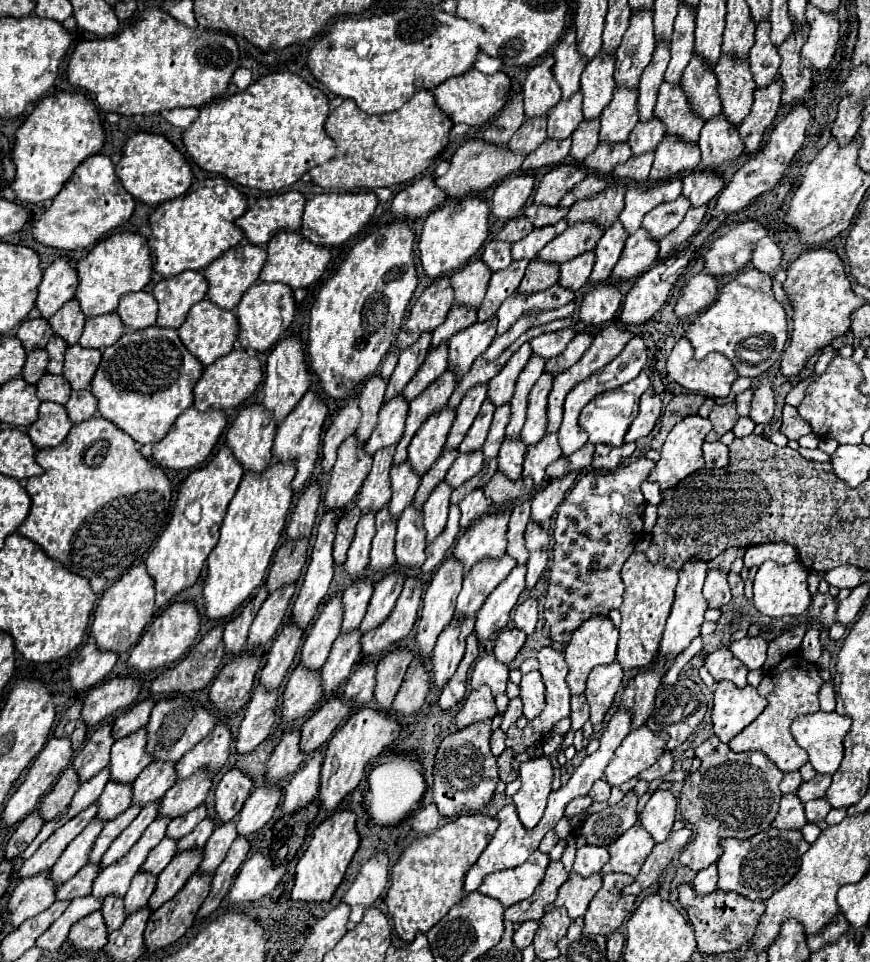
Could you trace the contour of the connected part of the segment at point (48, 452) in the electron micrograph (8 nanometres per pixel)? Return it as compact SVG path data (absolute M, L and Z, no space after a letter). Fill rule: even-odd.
M92 416L90 420L74 424L60 446L38 450L36 462L44 468L44 474L26 482L32 506L24 524L18 526L20 534L42 546L46 556L58 560L64 568L84 578L102 576L106 580L116 580L130 566L144 562L150 544L158 538L160 530L172 516L172 490L166 474L140 456L128 434L102 416Z

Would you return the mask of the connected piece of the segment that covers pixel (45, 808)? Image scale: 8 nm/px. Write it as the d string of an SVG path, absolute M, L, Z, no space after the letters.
M68 766L64 770L64 774L60 776L60 780L56 782L56 786L40 802L40 816L46 822L50 822L54 816L58 816L62 810L66 810L72 796L74 796L74 792L78 790L78 786L80 786L78 774L76 774L76 770L72 766Z

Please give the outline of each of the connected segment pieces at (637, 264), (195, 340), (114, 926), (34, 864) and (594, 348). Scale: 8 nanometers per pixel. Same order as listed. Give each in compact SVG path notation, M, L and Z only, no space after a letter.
M636 230L626 240L622 256L612 270L612 278L634 278L648 270L658 260L658 242L646 234L646 230Z
M204 298L202 302L194 304L186 316L186 322L178 328L178 336L182 344L188 348L192 356L196 356L204 366L212 364L216 358L226 356L232 350L232 344L238 338L238 320L234 312L226 312L218 308L214 302Z
M108 896L102 904L102 914L104 914L104 920L106 920L106 926L110 932L118 930L124 920L126 920L126 914L124 914L124 898L116 898L116 896Z
M94 802L92 806L84 808L78 816L74 816L72 820L68 820L64 826L60 826L20 868L20 878L28 878L32 874L38 874L46 868L52 868L56 864L56 860L60 858L60 854L64 852L64 848L88 826L88 822L96 816L98 812L98 802Z
M616 324L604 326L604 328L594 336L594 340L592 340L590 348L584 352L584 356L582 356L574 366L570 366L568 370L560 372L560 374L554 378L554 386L552 386L552 392L550 392L550 396L548 396L548 428L546 428L546 432L558 432L560 422L562 422L562 404L564 404L566 394L568 394L578 382L586 380L592 372L600 370L600 368L606 366L612 358L616 358L616 356L622 352L622 348L628 344L628 340L630 340L632 336L634 336L634 334L632 334L630 330L626 330L624 326L616 326Z

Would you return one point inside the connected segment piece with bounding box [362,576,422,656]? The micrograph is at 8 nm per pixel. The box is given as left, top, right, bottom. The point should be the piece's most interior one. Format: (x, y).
(384, 638)

